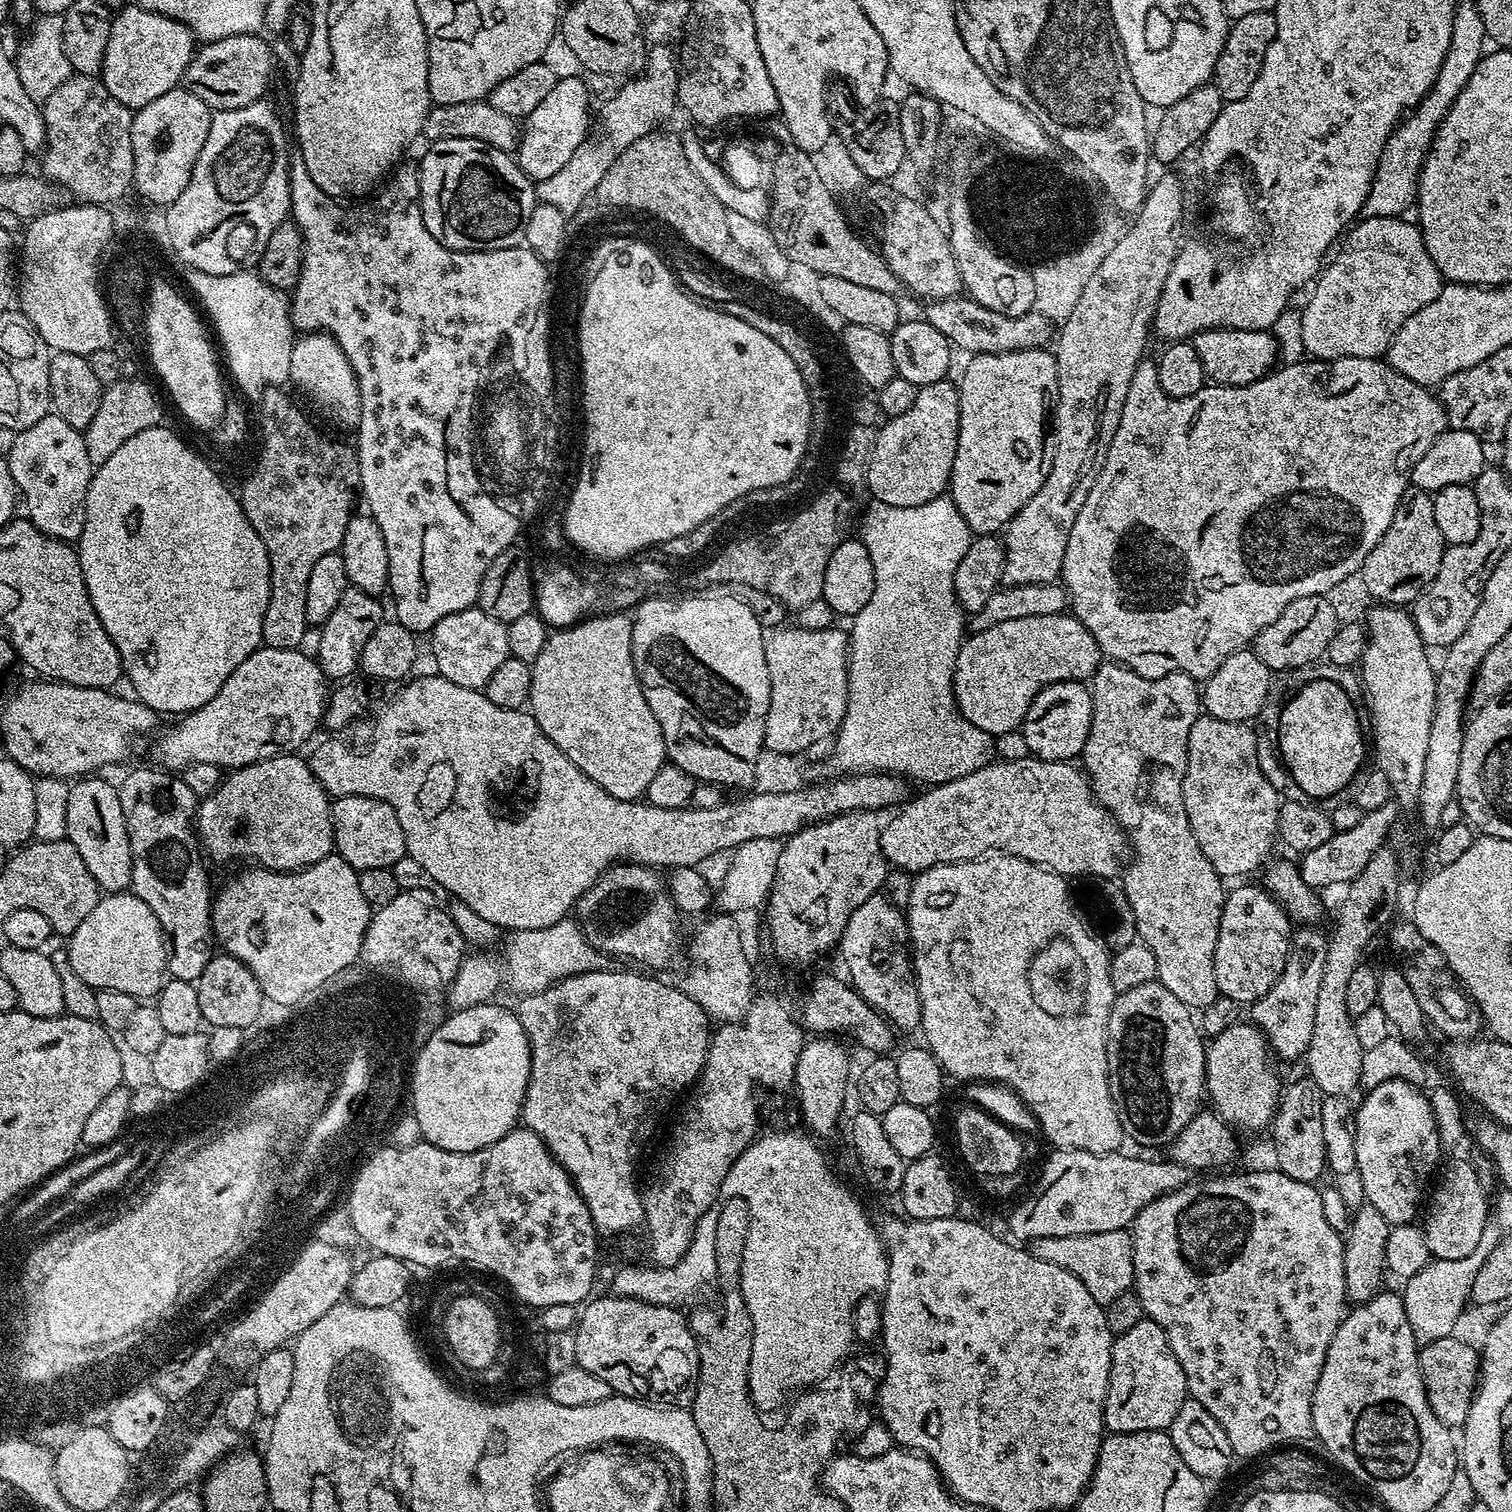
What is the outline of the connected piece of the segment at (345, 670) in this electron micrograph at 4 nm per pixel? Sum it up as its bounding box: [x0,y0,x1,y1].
[314,586,386,681]

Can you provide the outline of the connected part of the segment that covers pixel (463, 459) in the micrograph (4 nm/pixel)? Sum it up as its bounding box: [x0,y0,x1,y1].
[288,154,550,634]

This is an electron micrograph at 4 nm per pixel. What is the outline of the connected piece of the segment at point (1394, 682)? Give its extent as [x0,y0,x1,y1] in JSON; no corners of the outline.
[1358,606,1436,809]

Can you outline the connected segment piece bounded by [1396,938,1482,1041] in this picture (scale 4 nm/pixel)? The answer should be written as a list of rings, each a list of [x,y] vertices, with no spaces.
[[[1423,938],[1420,940],[1420,948],[1400,948],[1400,955],[1396,960],[1402,962],[1406,982],[1410,990],[1414,990],[1414,998],[1418,998],[1418,1006],[1422,1006],[1424,1019],[1431,1027],[1433,1024],[1438,1031],[1445,1032],[1449,1041],[1466,1040],[1479,1033],[1476,1031],[1482,1028],[1482,1017],[1467,991],[1458,987],[1456,977],[1445,967],[1444,955],[1438,950],[1438,946]]]

